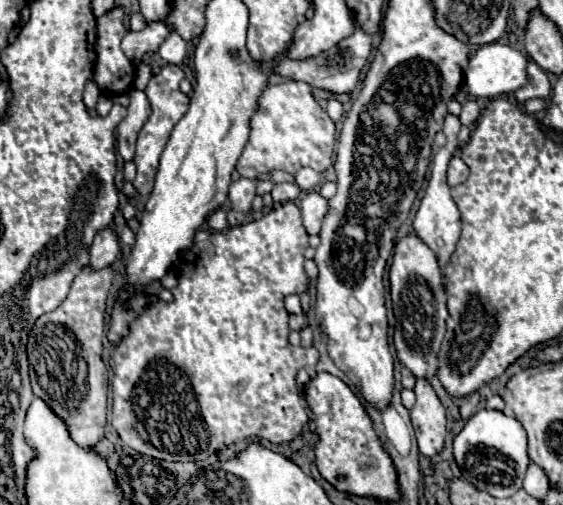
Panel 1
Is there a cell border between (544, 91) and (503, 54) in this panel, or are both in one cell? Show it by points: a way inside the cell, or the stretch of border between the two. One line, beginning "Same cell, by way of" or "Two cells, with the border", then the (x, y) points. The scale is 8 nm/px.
Two cells, with the border (512, 96), (512, 94), (516, 92), (516, 90), (519, 90), (520, 88), (522, 88), (522, 86), (526, 85), (527, 63), (529, 62), (529, 59)

